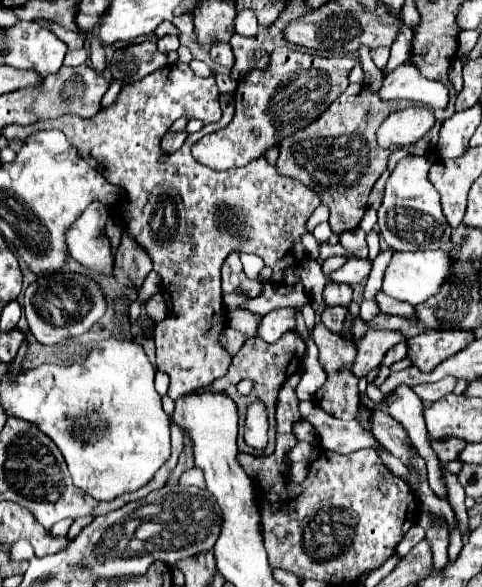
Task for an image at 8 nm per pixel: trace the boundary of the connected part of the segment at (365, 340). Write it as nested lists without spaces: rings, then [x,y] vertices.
[[[372,328],[366,330],[366,334],[356,342],[356,362],[352,364],[352,374],[356,378],[362,378],[372,368],[378,368],[382,364],[386,350],[390,350],[394,344],[402,340],[404,336],[400,332],[372,330]]]

